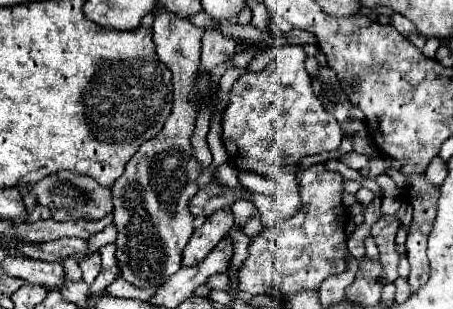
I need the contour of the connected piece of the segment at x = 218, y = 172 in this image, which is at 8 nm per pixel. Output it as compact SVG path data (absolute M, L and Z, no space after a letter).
M229 162L215 167L213 177L216 178L217 181L221 181L223 185L227 185L227 187L233 187L233 189L241 187L238 178L238 170Z

